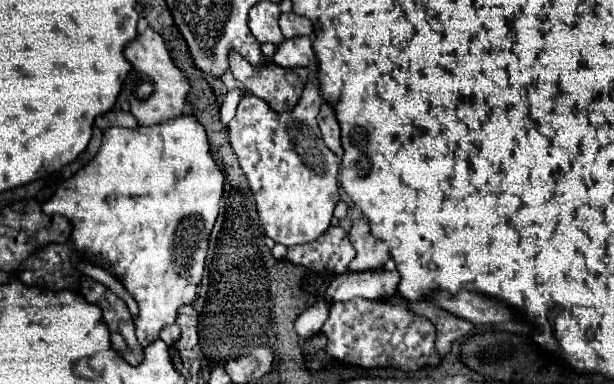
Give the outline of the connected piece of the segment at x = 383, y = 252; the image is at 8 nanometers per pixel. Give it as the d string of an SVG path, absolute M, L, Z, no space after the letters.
M354 221L350 235L350 243L356 249L356 257L348 265L348 271L370 271L380 269L388 255L388 245L384 241L378 241L372 233L366 221Z

